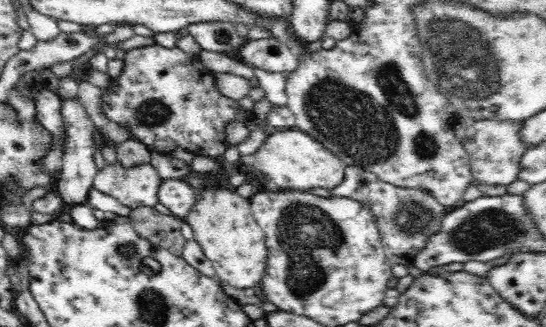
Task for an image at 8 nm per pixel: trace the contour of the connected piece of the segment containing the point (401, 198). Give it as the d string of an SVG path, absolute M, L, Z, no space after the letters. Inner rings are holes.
M346 165L342 182L333 188L331 193L331 196L357 200L371 210L388 259L393 264L412 263L418 252L426 248L426 240L430 240L430 236L440 230L442 218L450 210L450 207L438 203L436 197L426 189L390 184L378 175L356 166Z

